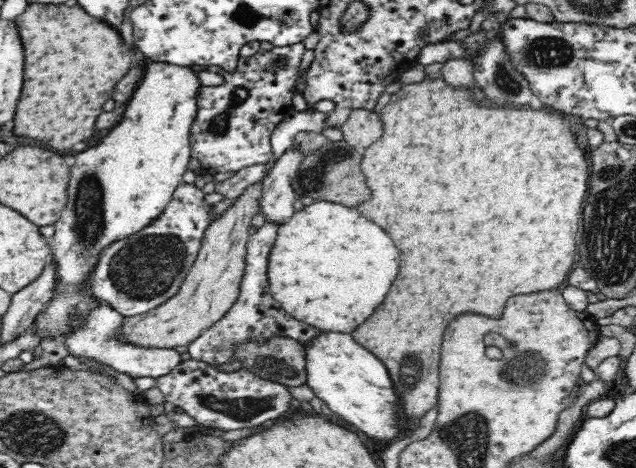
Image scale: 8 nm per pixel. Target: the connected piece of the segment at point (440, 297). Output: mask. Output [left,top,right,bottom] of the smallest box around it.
[353,76,589,429]

